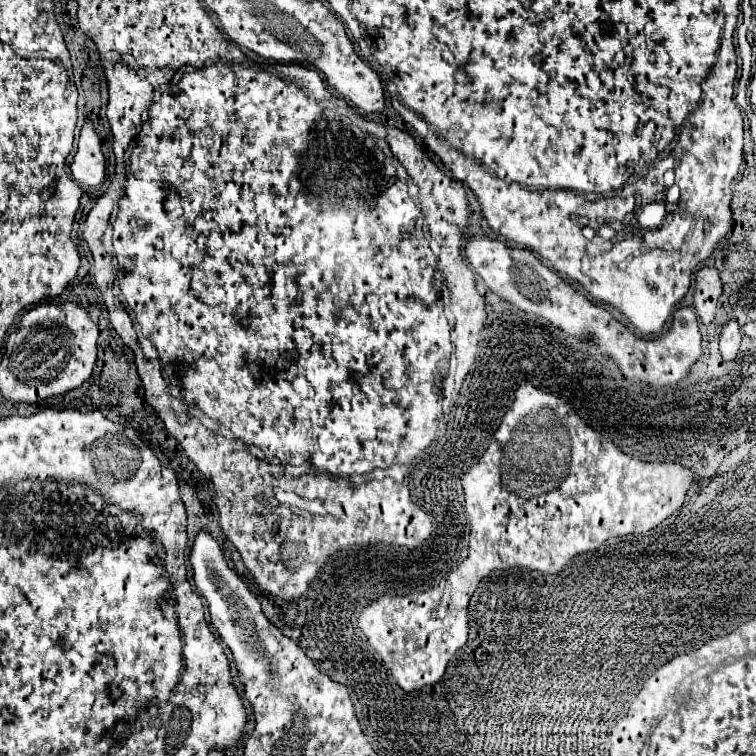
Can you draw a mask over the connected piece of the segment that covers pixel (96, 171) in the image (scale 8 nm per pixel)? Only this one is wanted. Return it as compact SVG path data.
M86 117L80 139L78 139L78 151L70 165L72 177L82 187L96 187L102 183L106 175L106 159L102 153L102 141L92 125L92 121Z

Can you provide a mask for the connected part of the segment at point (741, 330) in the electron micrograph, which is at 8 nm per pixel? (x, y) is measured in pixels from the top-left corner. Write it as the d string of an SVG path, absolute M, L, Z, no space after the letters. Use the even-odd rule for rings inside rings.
M728 321L720 333L720 353L726 361L732 361L738 349L744 345L744 335L750 335L750 329L738 325L738 321Z

